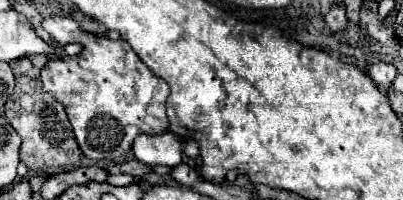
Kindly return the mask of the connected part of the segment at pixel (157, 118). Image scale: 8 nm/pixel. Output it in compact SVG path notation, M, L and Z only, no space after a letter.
M50 16L42 22L42 26L54 40L78 42L82 46L80 56L74 56L74 58L66 56L66 58L50 60L42 68L40 80L44 84L44 90L52 92L64 104L68 120L70 120L74 136L76 136L76 142L86 158L120 162L130 156L134 138L138 138L140 134L160 136L164 132L168 132L168 118L166 118L168 86L166 86L166 82L158 80L150 72L150 68L134 54L132 46L126 40L110 40L106 36L96 36L96 34L84 32L74 18L64 18L64 16Z

